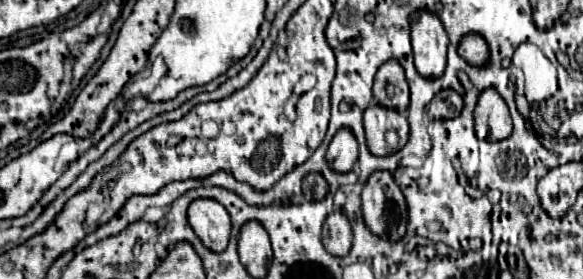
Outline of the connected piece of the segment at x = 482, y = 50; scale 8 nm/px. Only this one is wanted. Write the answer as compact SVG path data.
M467 34L459 44L459 56L469 62L471 66L485 66L489 62L489 48L487 42L477 34Z

